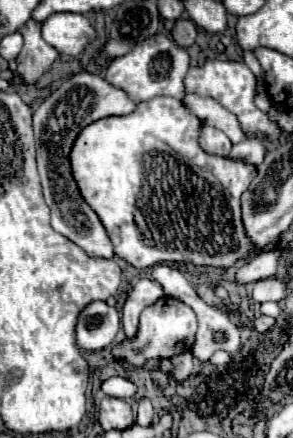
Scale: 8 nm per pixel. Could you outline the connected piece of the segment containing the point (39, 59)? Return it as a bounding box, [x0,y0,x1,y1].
[18,21,58,85]

